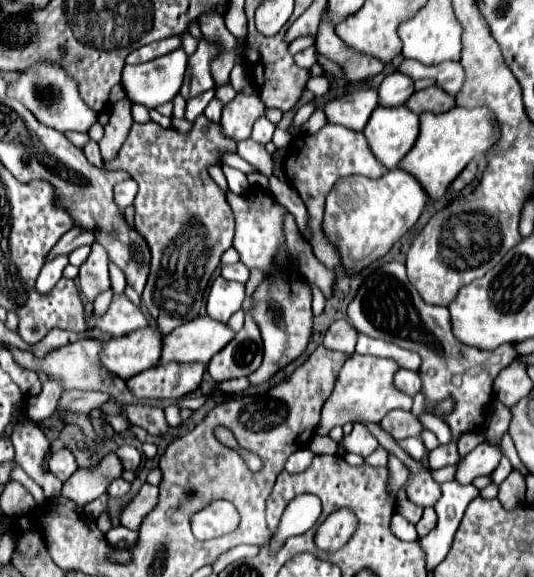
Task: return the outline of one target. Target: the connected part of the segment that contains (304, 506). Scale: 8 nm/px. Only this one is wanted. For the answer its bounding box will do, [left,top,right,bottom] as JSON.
[270,494,322,554]

